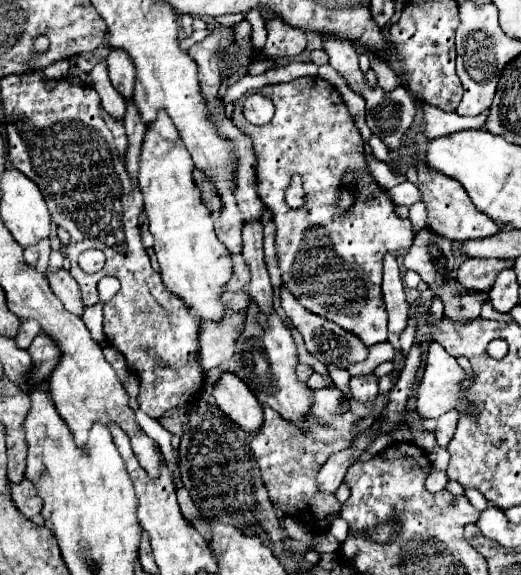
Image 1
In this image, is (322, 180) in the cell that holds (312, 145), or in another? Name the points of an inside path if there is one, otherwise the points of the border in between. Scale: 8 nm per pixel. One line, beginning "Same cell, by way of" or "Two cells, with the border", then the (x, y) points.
Same cell, by way of (314, 162)

